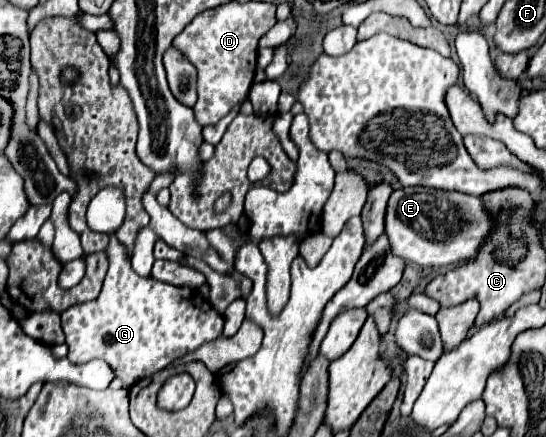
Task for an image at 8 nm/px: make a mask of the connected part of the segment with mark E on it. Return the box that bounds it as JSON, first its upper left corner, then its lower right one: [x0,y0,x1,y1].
[386,187,490,267]

